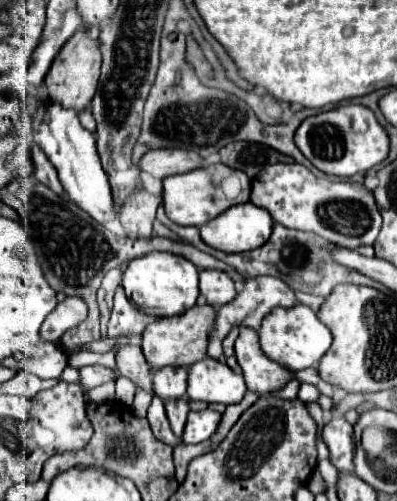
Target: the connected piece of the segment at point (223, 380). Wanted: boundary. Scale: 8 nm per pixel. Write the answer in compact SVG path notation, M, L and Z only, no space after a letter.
M202 358L188 368L188 398L208 404L236 404L246 392L244 378L234 374L222 360Z

